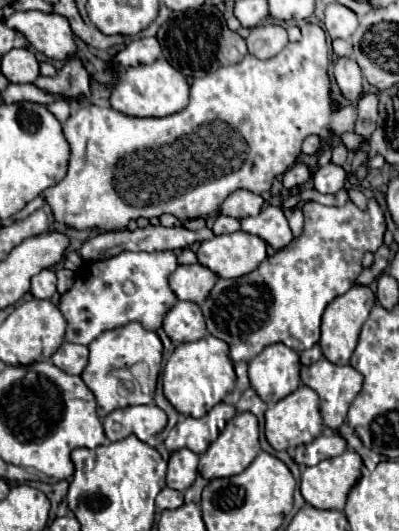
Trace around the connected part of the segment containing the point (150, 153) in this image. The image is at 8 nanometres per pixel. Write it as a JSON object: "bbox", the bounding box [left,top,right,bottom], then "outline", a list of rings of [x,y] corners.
{"bbox":[44,23,356,231],"outline":[[[306,23],[302,39],[288,43],[270,59],[246,55],[240,63],[220,67],[218,71],[198,77],[190,85],[190,103],[168,117],[130,117],[112,107],[82,105],[64,123],[64,135],[70,143],[70,165],[66,177],[48,187],[44,197],[58,223],[74,229],[106,229],[116,231],[128,225],[130,219],[152,219],[162,213],[172,213],[180,221],[196,219],[216,211],[222,201],[236,189],[266,193],[272,181],[286,173],[300,155],[304,137],[328,137],[328,131],[354,131],[356,107],[332,113],[328,77],[330,47],[322,27]]]}

